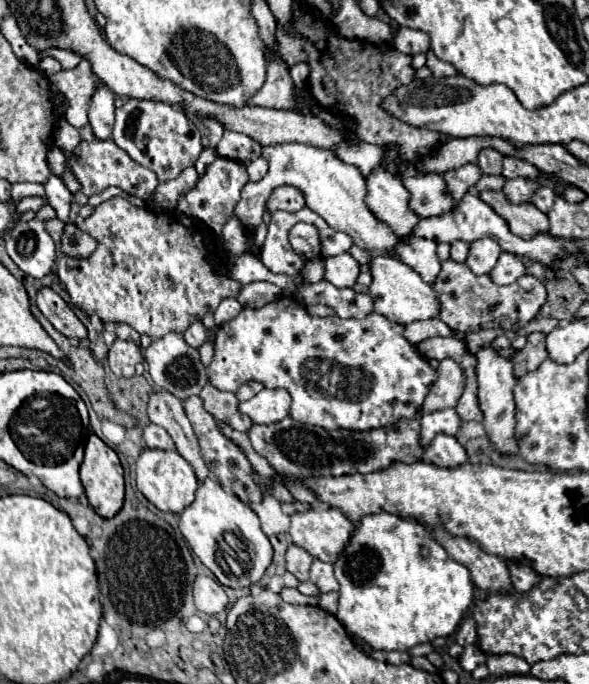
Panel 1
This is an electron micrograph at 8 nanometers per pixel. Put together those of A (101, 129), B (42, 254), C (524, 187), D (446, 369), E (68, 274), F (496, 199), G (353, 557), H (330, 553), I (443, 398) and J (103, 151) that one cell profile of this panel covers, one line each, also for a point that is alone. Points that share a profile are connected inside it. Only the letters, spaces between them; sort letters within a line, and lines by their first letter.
A
B
C
D I
E
F
G
H
J

